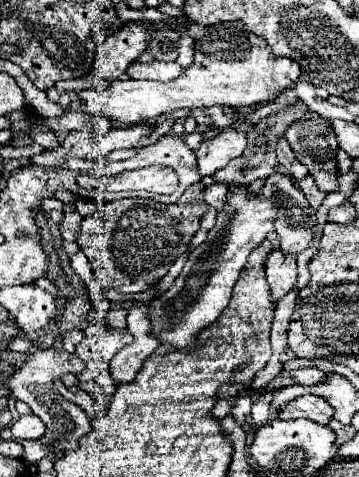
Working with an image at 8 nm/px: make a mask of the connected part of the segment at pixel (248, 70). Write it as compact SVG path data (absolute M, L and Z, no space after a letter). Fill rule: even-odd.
M226 22L216 26L204 26L196 34L196 54L190 68L182 76L170 82L152 80L116 80L106 88L90 88L76 92L82 102L82 112L90 116L102 116L110 122L138 124L142 120L158 118L162 112L178 108L200 106L254 106L272 102L280 90L286 90L298 82L302 68L290 58L276 58L270 46L246 30L242 22Z

